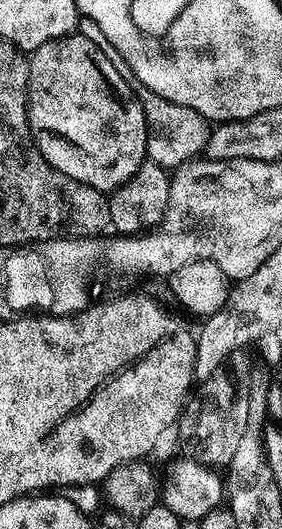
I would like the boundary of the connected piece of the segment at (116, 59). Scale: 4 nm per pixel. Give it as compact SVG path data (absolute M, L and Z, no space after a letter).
M86 18L80 19L77 32L78 35L89 38L89 42L93 42L93 46L97 46L101 50L101 54L105 54L105 58L109 58L109 62L113 62L117 74L121 74L121 78L125 78L129 90L133 90L133 94L141 102L141 110L145 114L147 123L147 160L150 163L174 170L183 164L188 164L190 160L196 159L206 149L207 139L211 136L211 128L209 121L201 114L197 114L197 110L193 110L189 106L177 106L177 102L169 102L165 98L153 94L153 90L146 88L135 77L133 70L129 70L129 62L125 62L125 58L121 58L121 54L117 54L115 47L103 39L101 26L97 26L97 22Z

